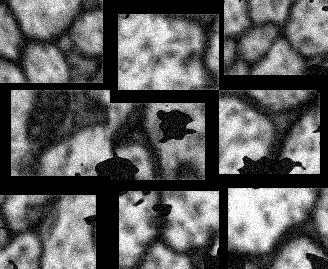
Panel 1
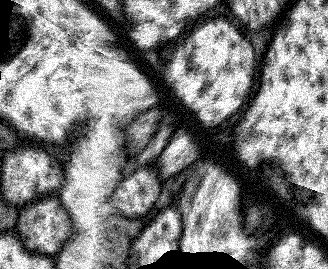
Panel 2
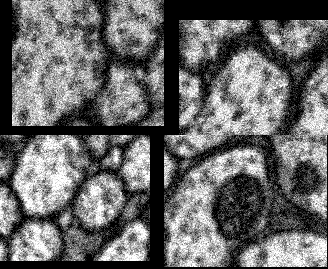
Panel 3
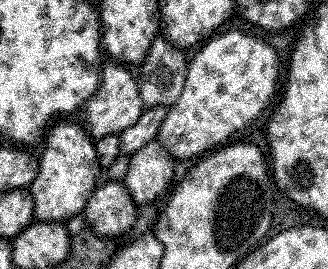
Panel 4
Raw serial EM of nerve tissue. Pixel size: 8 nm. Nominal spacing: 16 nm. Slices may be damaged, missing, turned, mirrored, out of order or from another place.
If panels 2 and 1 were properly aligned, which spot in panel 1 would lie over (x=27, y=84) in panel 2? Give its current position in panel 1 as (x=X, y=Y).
(x=237, y=194)

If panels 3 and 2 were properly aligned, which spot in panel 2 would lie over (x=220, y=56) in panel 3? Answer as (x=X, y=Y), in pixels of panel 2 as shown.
(x=183, y=32)

